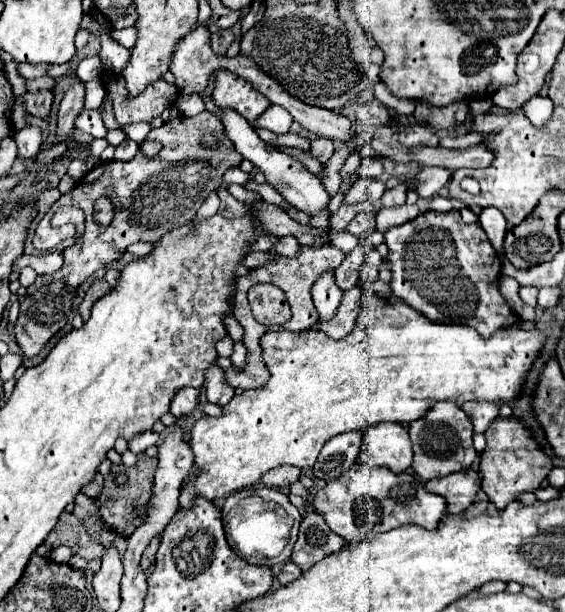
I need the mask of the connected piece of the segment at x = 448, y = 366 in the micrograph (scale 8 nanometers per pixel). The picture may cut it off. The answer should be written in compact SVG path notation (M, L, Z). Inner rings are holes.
M367 280L361 288L361 312L357 324L351 334L341 340L333 340L315 328L305 332L265 332L261 336L263 362L271 376L261 388L251 388L245 390L245 394L233 396L221 416L201 416L195 422L189 446L195 454L195 464L201 466L201 474L183 488L179 498L181 506L189 506L193 494L201 494L209 500L225 498L241 488L257 484L259 478L275 466L293 464L301 470L311 468L321 446L335 434L365 430L365 426L379 422L409 424L423 418L433 404L441 400L457 404L469 400L517 400L525 378L547 340L543 330L523 330L517 326L501 328L491 338L483 338L471 326L439 324L417 314L415 308L407 306L391 292L391 286L381 280Z

